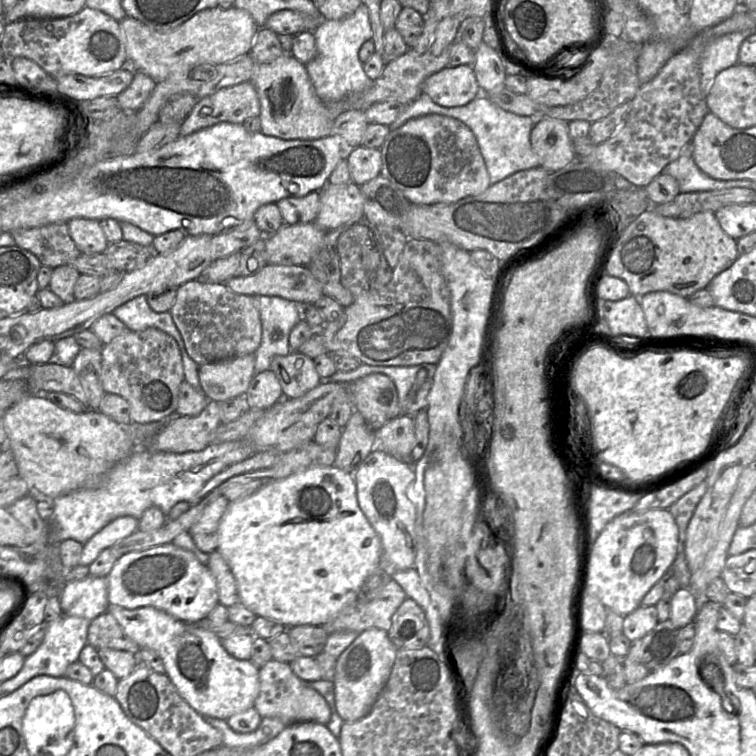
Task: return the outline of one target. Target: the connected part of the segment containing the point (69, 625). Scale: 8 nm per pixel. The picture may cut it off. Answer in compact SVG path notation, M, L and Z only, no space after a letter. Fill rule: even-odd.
M61 614L58 619L45 624L45 636L37 650L24 658L22 668L14 677L1 682L2 695L15 691L27 681L39 675L63 677L67 667L78 661L81 650L88 644L87 635L91 621Z

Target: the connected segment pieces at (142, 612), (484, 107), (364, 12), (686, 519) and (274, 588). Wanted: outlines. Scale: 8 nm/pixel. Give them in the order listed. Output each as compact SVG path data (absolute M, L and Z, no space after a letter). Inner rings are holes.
M109 604L106 612L115 618L125 634L135 641L140 648L151 649L160 656L166 675L181 698L201 716L227 721L231 716L254 707L255 700L260 692L259 668L250 660L238 660L229 655L222 646L221 639L212 632L204 630L196 624L185 623L154 607L125 609Z
M481 91L467 104L453 107L441 106L433 102L427 94L420 93L413 102L405 105L397 118L389 125L389 129L390 131L395 130L410 119L428 114L452 117L470 128L476 137L491 184L497 183L513 173L539 166L539 158L530 144L530 133L535 124L535 118L506 111L491 102Z
M363 3L353 14L339 20L326 20L314 30L317 54L305 66L316 95L324 102L335 102L352 93L370 87L373 80L367 77L358 58L361 45L372 38L369 11Z
M706 480L683 495L673 505L669 507L669 512L673 516L678 527L679 543L678 552L684 552L684 542L686 540L686 530L694 514L694 511L704 496L707 489Z
M313 466L284 479L267 481L254 494L235 502L229 502L220 520L217 534L217 551L224 558L235 578L239 603L257 617L275 620L285 627L300 625L322 626L330 621L346 606L357 600L358 592L363 582L381 565L383 557L381 540L358 505L353 474L334 466Z

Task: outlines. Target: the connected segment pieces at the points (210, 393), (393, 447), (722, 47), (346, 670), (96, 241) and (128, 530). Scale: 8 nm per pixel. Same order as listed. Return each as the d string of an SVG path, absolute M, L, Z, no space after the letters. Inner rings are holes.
M254 353L199 366L200 387L210 401L243 397L254 376Z
M401 415L393 418L375 433L375 449L393 457L409 457L415 445L414 417Z
M745 30L723 35L704 48L700 62L700 86L707 96L716 75L738 63L742 42L755 30Z
M372 628L360 633L338 657L332 682L336 710L344 722L354 722L369 714L390 677L396 652L388 632Z
M73 218L67 222L67 226L71 239L81 253L103 254L109 245L98 220Z
M132 516L114 519L83 544L78 565L89 566L103 550L130 536L137 527L138 520Z

